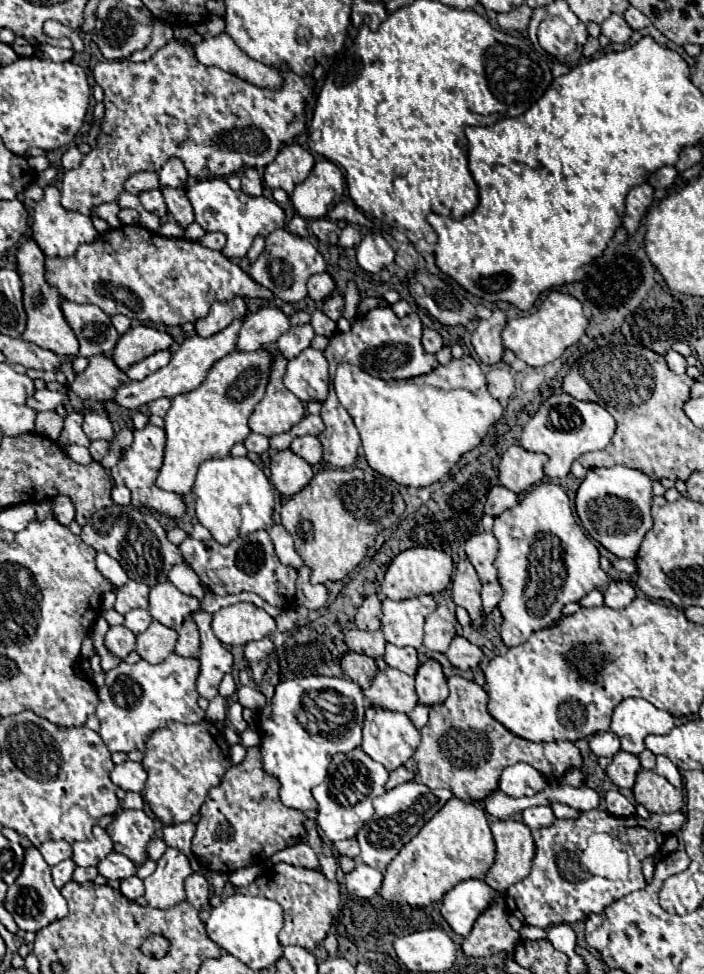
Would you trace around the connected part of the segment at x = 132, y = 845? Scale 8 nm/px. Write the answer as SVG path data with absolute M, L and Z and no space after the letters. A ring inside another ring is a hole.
M122 810L114 816L108 836L114 842L114 850L132 858L138 866L146 862L146 844L154 834L154 822L144 810Z

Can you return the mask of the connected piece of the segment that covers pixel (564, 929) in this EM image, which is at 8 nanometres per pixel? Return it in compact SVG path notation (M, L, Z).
M558 924L558 926L552 926L548 930L548 940L552 942L552 946L568 956L574 954L574 948L576 948L576 934L574 930L570 928L570 924Z

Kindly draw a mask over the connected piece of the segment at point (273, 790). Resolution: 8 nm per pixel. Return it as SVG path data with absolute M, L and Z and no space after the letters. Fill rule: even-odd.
M260 746L246 750L246 758L232 766L220 786L214 786L200 808L200 822L192 838L198 862L214 872L232 874L246 866L264 864L274 852L294 846L306 838L306 816L280 802L280 782L264 770Z

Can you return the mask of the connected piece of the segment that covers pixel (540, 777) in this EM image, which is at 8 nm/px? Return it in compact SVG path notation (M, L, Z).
M518 762L504 768L500 776L500 790L510 798L534 796L536 792L544 790L544 786L548 786L546 776L526 762Z

